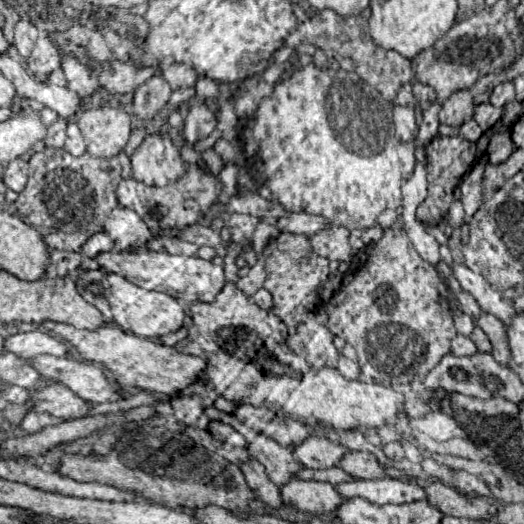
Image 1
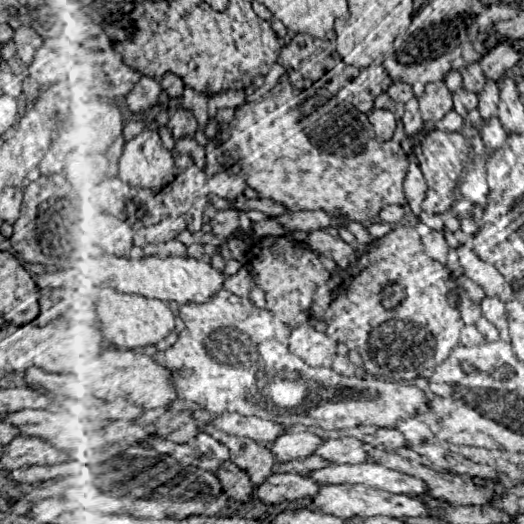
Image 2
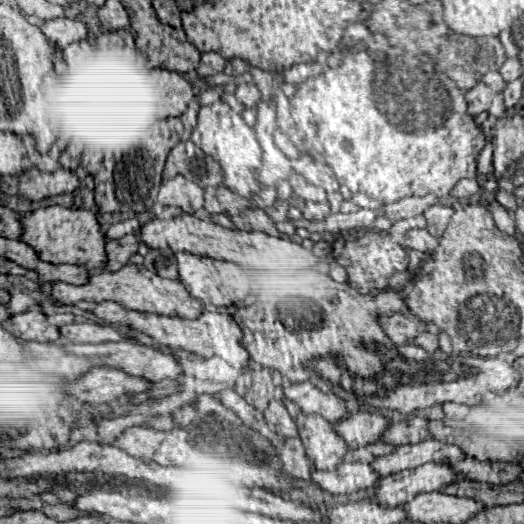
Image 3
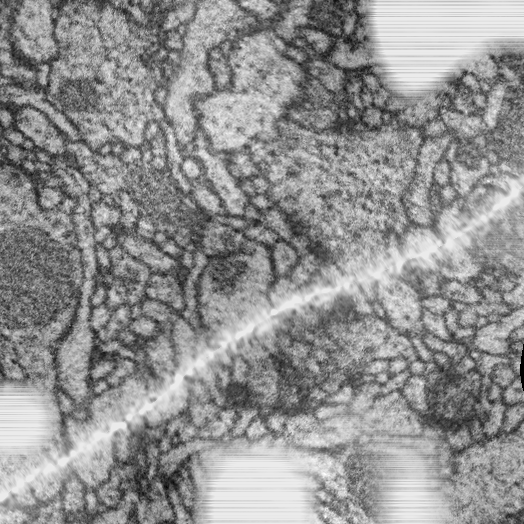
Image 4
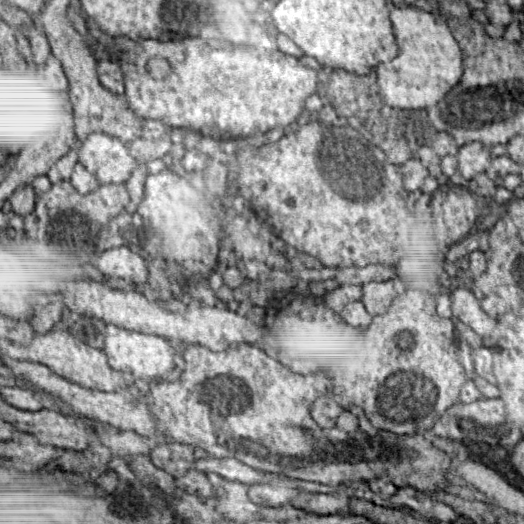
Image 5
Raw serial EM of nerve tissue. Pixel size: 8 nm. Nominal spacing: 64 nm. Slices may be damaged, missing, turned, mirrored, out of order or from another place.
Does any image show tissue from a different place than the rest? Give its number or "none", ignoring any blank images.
4

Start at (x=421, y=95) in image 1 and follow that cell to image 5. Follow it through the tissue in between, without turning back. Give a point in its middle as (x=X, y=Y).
(x=445, y=146)

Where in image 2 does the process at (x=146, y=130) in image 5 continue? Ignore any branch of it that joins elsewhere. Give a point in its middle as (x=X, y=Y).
(x=146, y=93)

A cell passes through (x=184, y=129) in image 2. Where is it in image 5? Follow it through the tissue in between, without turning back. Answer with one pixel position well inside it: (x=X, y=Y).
(x=192, y=161)

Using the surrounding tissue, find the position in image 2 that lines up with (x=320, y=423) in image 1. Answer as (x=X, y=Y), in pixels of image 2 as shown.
(x=310, y=418)

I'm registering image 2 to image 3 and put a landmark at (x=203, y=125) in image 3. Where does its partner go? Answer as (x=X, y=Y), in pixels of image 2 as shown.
(x=130, y=160)

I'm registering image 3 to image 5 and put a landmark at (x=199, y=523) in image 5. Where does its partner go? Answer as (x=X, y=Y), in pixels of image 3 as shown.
(x=280, y=465)

